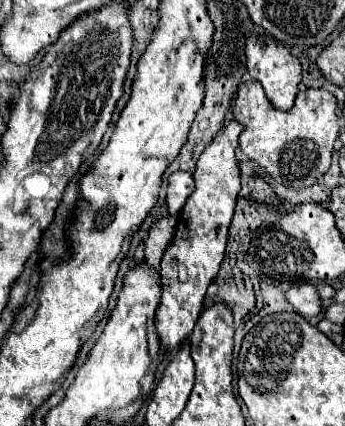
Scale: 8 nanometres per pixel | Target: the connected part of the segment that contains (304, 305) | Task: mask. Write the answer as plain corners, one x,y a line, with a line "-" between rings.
300,284
300,286
292,286
286,292
286,300
294,306
294,310
304,316
304,318
312,318
318,316
322,312
322,304
320,304
320,296
314,284

